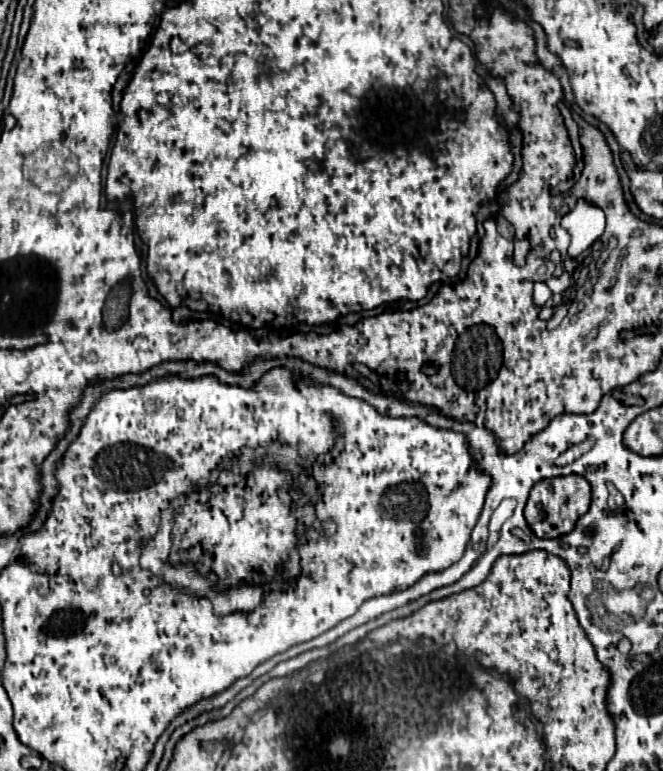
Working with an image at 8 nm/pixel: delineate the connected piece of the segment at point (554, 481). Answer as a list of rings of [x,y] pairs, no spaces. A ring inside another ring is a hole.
[[[578,474],[540,480],[538,484],[534,484],[530,492],[524,516],[526,516],[528,526],[538,538],[560,538],[574,528],[576,520],[582,514],[586,514],[586,510],[590,508],[590,498],[592,498],[590,484],[586,482],[586,478]]]

